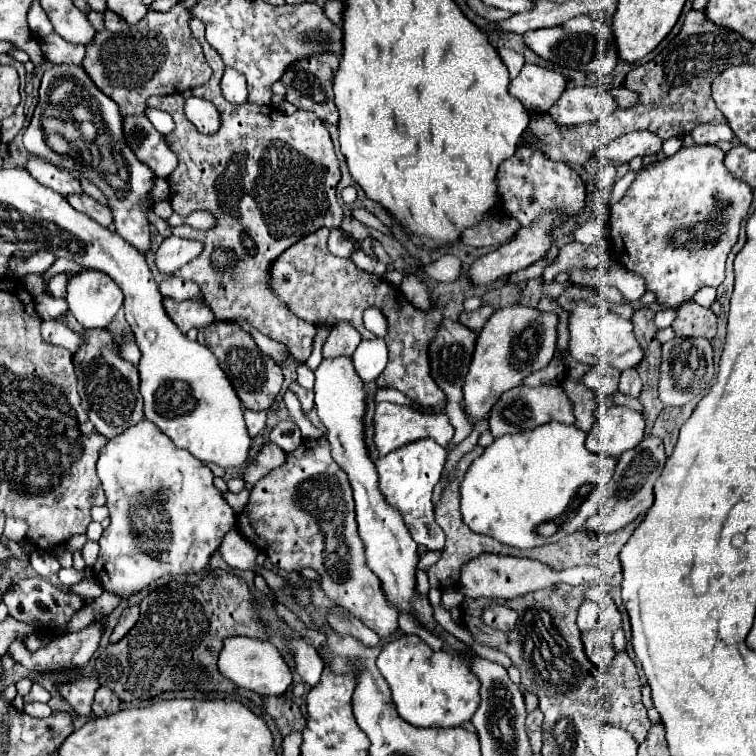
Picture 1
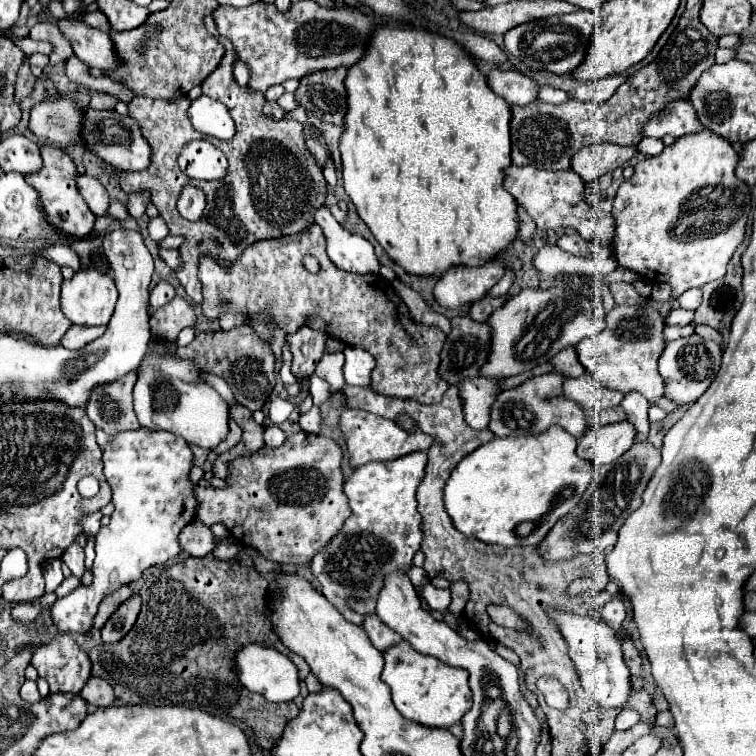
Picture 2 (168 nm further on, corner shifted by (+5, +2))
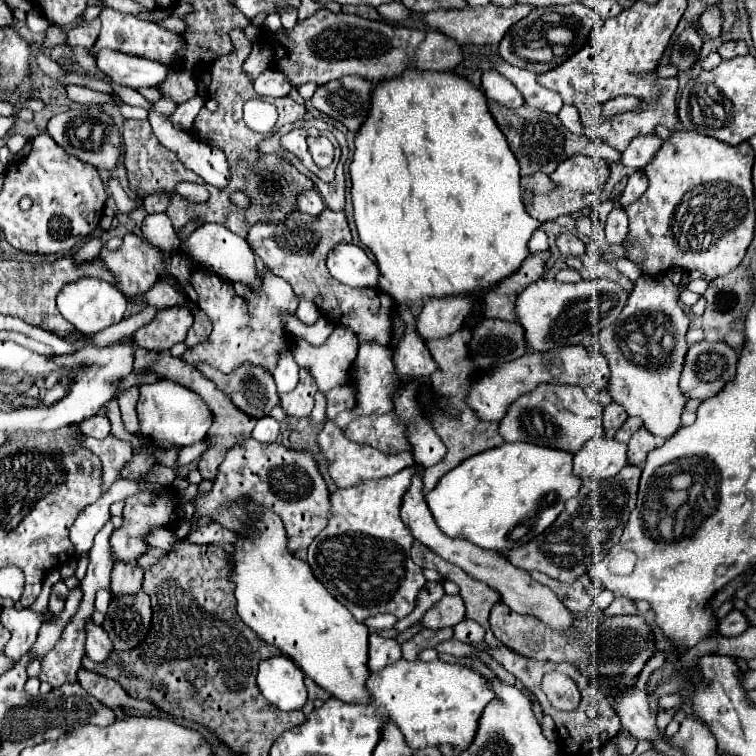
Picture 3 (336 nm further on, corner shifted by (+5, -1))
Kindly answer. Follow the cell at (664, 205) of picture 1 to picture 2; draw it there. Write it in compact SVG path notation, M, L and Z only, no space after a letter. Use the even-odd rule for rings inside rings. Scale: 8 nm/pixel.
M709 129L697 135L685 135L665 147L661 155L649 157L635 165L631 179L623 181L613 199L615 219L615 257L621 267L631 269L651 283L671 285L671 299L693 287L703 287L725 275L733 251L745 237L747 213L751 211L749 187L735 177L737 151Z

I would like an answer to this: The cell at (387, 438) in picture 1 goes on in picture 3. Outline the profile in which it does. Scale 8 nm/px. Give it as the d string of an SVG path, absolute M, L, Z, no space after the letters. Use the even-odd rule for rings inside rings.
M327 420L325 428L319 432L317 436L317 446L319 446L319 452L327 458L329 466L329 476L333 478L335 486L337 488L349 488L349 486L357 486L365 480L377 480L377 478L385 478L385 476L393 476L397 474L399 470L403 468L409 468L415 464L413 460L413 454L411 452L405 452L405 454L381 454L379 450L373 450L371 446L357 446L355 442L349 442L343 434L341 428L337 428L331 420Z

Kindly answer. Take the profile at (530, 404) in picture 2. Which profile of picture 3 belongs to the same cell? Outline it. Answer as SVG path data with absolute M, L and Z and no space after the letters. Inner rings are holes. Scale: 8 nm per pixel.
M537 386L533 394L525 394L509 406L499 432L507 442L529 442L577 454L587 440L603 436L603 406L589 400L577 386Z

